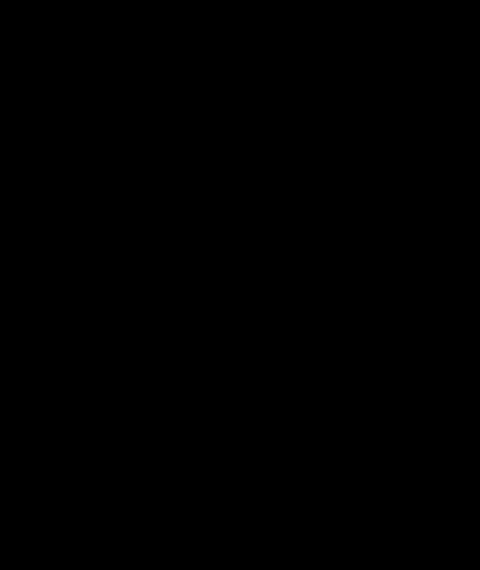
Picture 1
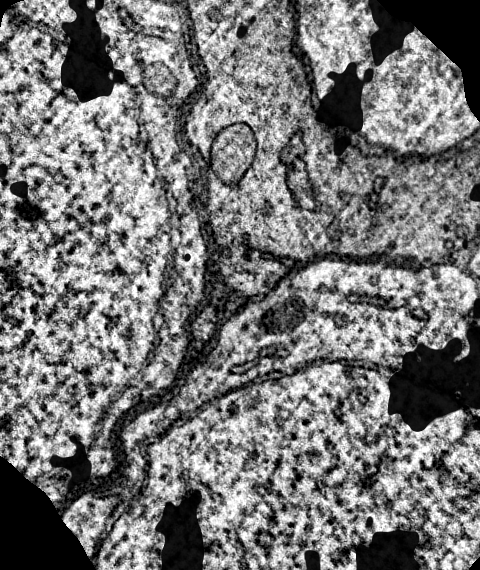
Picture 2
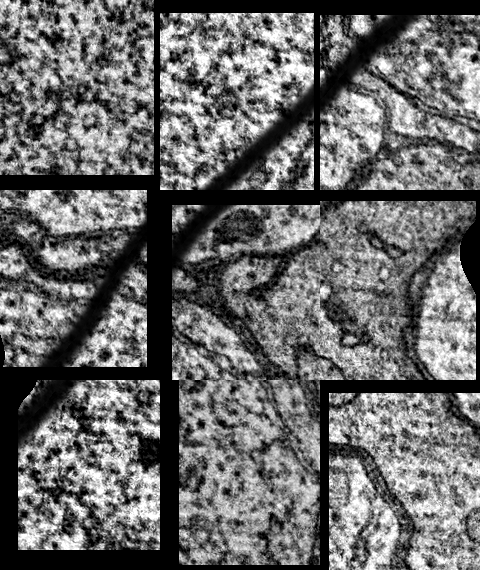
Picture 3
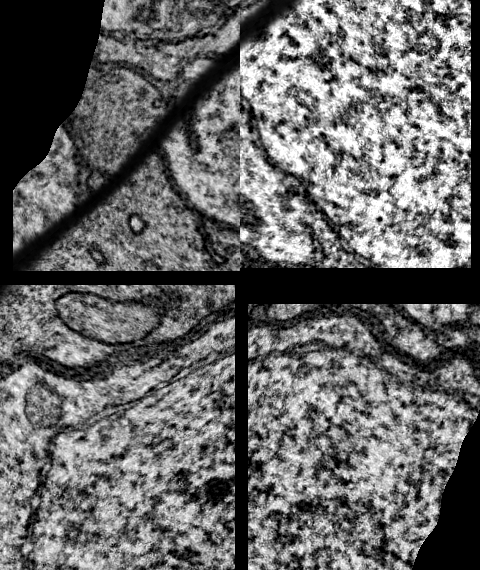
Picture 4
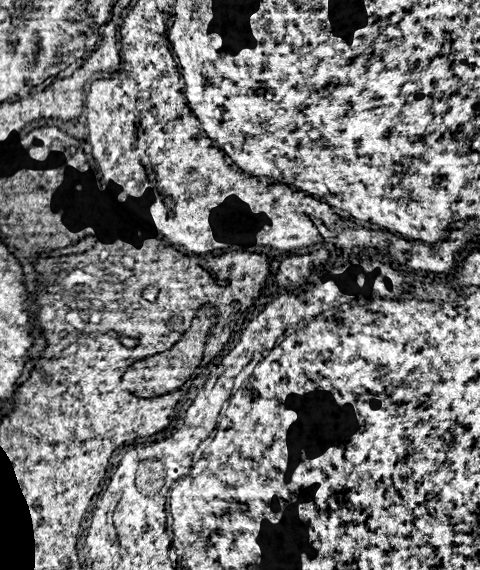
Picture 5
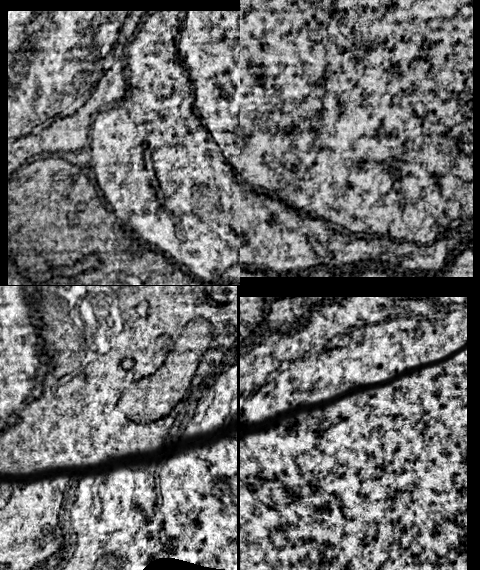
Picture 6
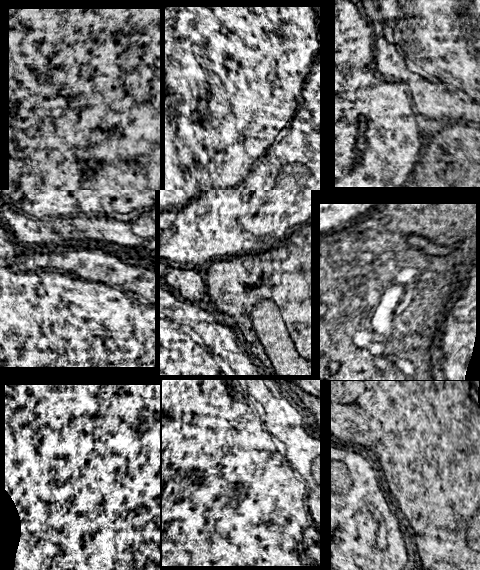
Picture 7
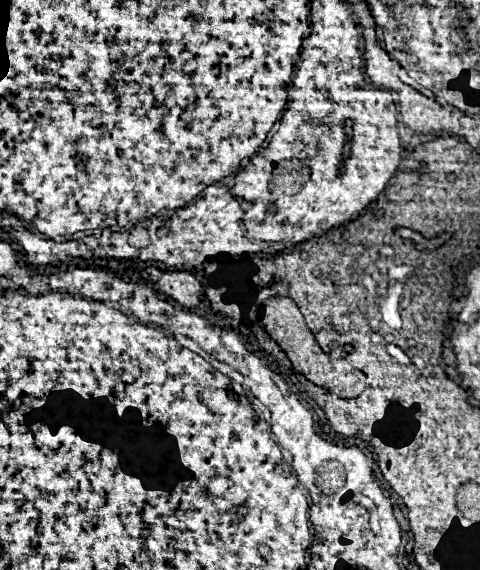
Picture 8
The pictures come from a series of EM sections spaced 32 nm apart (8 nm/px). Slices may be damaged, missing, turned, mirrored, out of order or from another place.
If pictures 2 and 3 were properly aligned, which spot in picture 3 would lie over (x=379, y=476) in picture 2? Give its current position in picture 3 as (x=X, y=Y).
(x=202, y=76)

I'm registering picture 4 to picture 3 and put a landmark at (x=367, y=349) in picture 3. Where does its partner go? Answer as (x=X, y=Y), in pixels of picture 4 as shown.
(x=74, y=250)

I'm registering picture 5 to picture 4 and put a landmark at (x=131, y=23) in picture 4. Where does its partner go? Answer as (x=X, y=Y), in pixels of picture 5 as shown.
(x=20, y=76)

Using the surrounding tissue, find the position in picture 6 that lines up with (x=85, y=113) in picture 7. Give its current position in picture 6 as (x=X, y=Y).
(x=396, y=111)

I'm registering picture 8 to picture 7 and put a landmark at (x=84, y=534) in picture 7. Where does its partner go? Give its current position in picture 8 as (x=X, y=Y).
(x=85, y=525)

